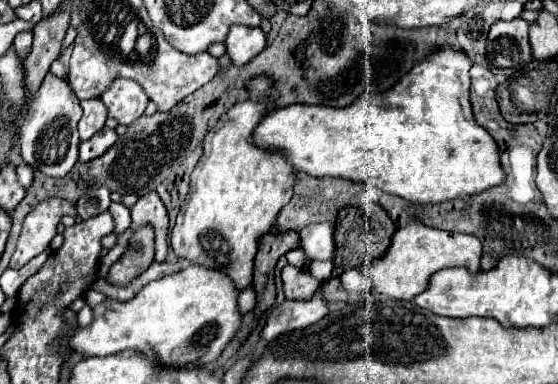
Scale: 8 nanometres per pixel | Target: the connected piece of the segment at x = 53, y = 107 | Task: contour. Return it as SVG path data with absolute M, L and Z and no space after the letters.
M48 73L38 91L32 95L28 103L28 115L18 133L18 145L24 161L44 175L66 177L72 171L74 163L78 161L80 115L82 107L72 87L64 79L58 79L56 75Z

